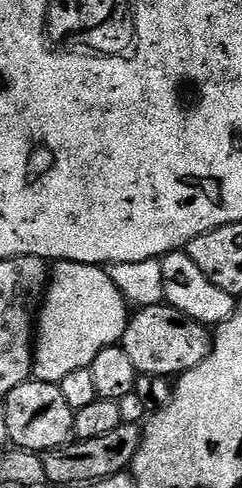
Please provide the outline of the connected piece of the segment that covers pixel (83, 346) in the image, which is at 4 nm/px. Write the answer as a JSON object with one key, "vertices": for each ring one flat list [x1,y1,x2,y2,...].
{"vertices":[[62,261,56,262,49,271,49,282,47,290,41,300,41,310,37,315,37,342,33,347,33,375,40,383,54,383,65,373,73,373,77,369,81,369,85,365,85,357,90,356,94,345,119,345,123,342,123,334,127,328,127,321,129,318,129,304,127,298,121,293,121,289,117,289,117,285,113,285,113,281,109,281,106,270,102,266,94,263,64,263]]}

